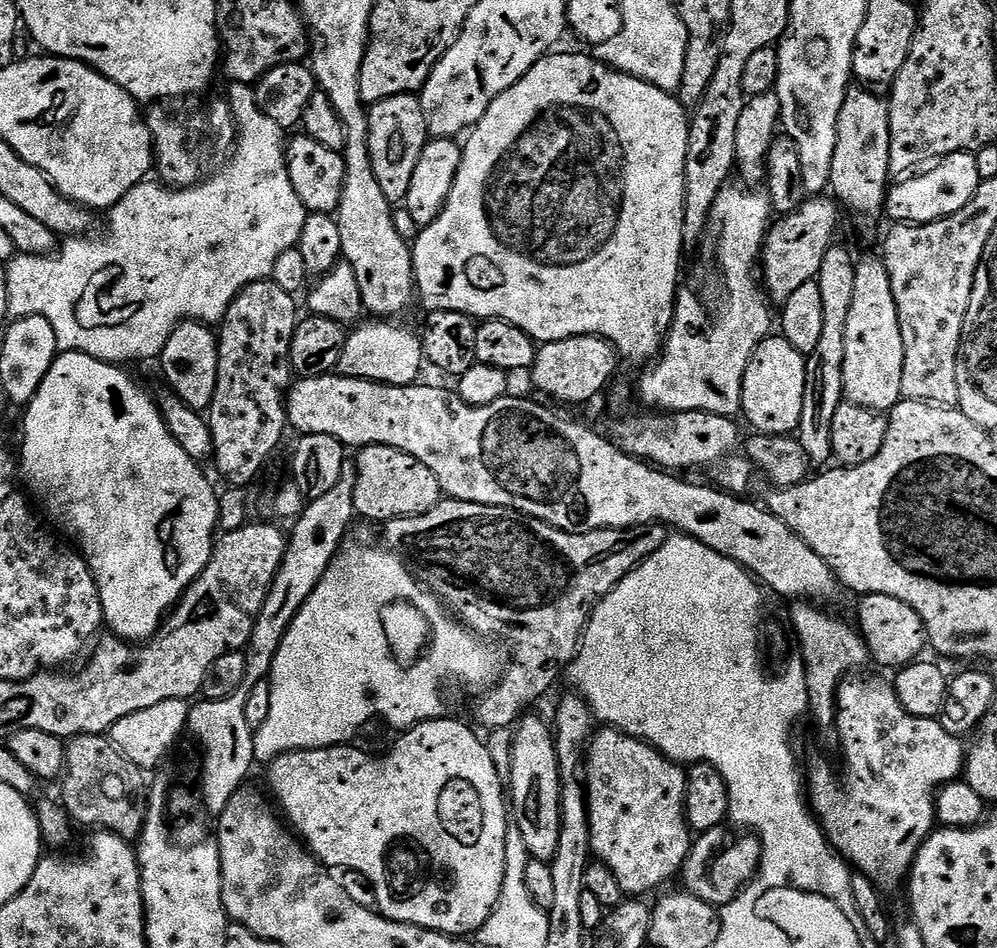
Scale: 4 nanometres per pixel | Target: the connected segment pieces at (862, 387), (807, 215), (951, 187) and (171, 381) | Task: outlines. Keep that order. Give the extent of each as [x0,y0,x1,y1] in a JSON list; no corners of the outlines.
[[844,256,904,413],[762,194,842,306],[884,152,981,224],[158,320,220,413]]

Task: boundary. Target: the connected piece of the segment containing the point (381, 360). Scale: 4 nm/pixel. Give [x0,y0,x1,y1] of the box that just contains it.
[336,318,424,385]

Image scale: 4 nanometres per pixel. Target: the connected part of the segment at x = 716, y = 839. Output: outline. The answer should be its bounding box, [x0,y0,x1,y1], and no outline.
[682,826,761,906]

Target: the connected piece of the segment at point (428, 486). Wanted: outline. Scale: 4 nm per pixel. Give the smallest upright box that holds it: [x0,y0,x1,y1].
[354,444,442,520]

